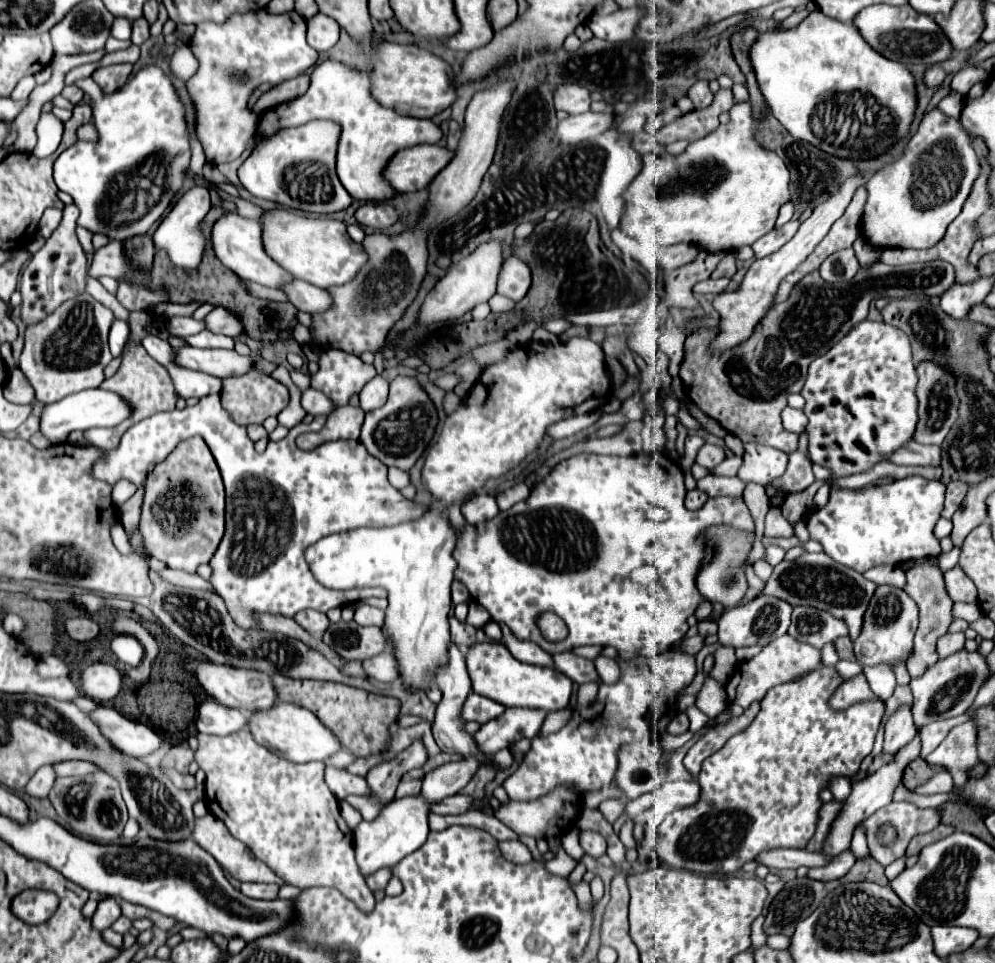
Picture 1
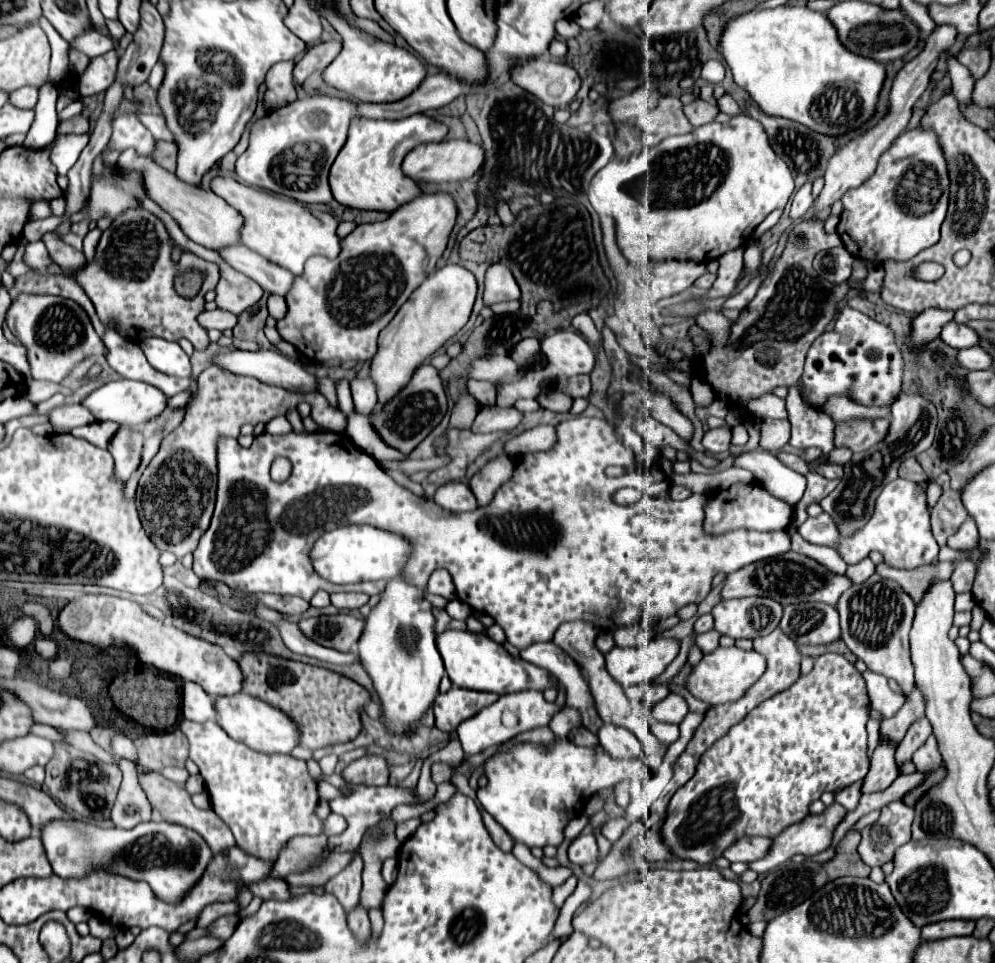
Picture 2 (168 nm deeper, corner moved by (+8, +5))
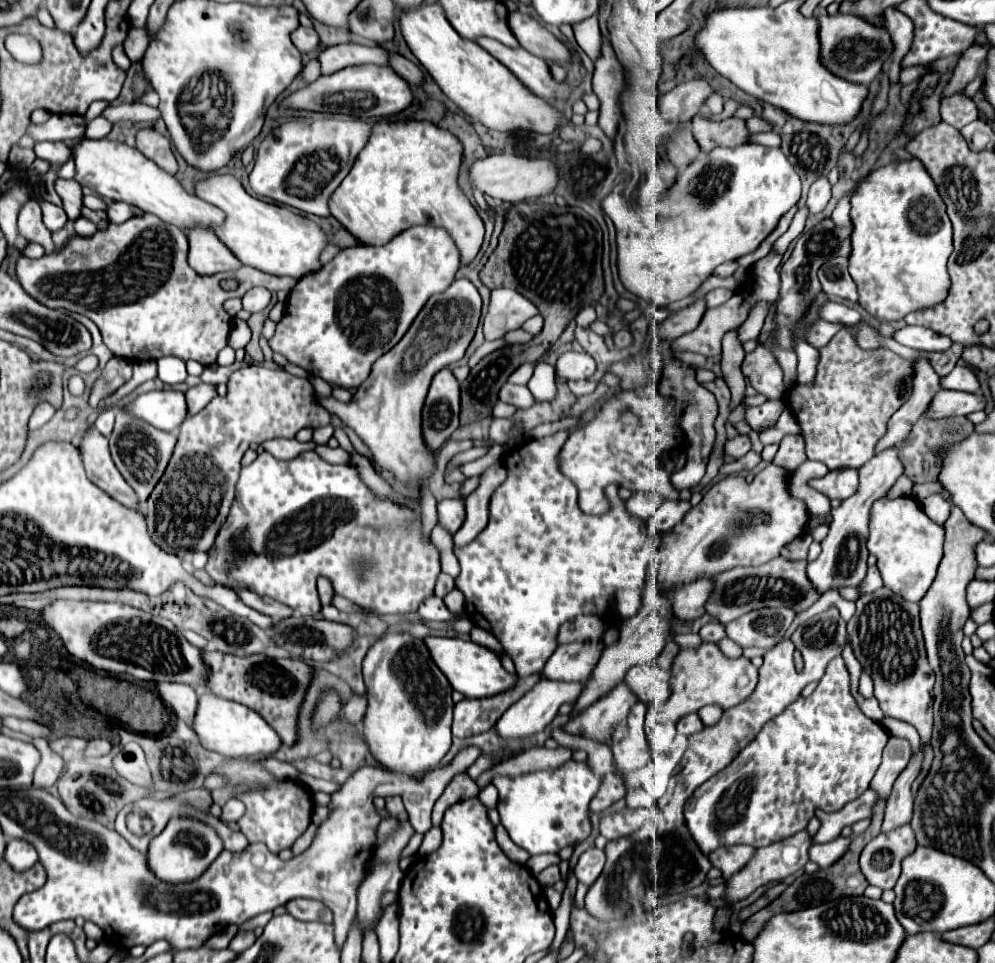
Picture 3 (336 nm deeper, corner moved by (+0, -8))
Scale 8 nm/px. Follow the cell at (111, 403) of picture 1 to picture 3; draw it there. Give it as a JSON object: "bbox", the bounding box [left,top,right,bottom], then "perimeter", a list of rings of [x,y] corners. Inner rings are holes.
{"bbox":[127,389,187,431],"perimeter":[[[161,389],[139,395],[133,403],[127,405],[129,413],[155,425],[157,429],[173,431],[187,417],[187,401],[183,391]]]}

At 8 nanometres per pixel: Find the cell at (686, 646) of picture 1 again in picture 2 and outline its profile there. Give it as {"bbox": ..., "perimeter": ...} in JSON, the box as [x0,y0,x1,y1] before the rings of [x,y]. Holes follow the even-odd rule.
{"bbox":[605,636,679,684],"perimeter":[[[657,636],[641,648],[615,646],[605,654],[607,672],[621,684],[647,684],[665,672],[679,654],[679,640]]]}

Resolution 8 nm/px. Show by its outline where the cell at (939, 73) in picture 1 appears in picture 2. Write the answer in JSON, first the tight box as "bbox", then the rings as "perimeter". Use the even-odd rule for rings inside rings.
{"bbox":[813,24,957,216],"perimeter":[[[941,24],[935,26],[935,30],[927,36],[925,40],[925,48],[923,52],[909,60],[897,74],[895,82],[893,82],[893,90],[889,96],[889,114],[871,130],[867,130],[863,136],[853,138],[849,144],[845,144],[843,148],[839,148],[839,152],[835,152],[835,156],[829,160],[827,172],[825,172],[825,186],[821,190],[821,194],[815,198],[813,202],[813,216],[817,216],[817,212],[827,212],[837,200],[841,200],[841,196],[849,190],[849,188],[857,188],[861,186],[877,168],[877,160],[879,156],[895,142],[895,138],[907,128],[909,118],[911,118],[911,106],[919,100],[919,96],[927,90],[929,82],[931,82],[931,74],[935,72],[935,66],[939,62],[941,52],[947,52],[957,40],[957,30],[955,26],[949,24]]]}

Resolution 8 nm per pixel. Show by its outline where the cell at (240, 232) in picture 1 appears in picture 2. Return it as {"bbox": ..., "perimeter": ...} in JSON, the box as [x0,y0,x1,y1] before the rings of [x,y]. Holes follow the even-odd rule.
{"bbox":[103,150,243,250],"perimeter":[[[133,150],[127,152],[103,152],[103,162],[105,164],[119,164],[121,168],[141,168],[147,190],[149,190],[149,198],[155,200],[165,212],[169,212],[177,224],[181,226],[181,230],[197,244],[209,248],[209,250],[221,250],[221,248],[229,248],[235,244],[241,244],[241,230],[243,230],[243,216],[229,206],[223,198],[219,198],[215,192],[207,192],[203,188],[191,188],[189,184],[183,184],[175,174],[163,170],[161,166],[157,166],[153,160],[143,160],[143,156],[137,156]]]}

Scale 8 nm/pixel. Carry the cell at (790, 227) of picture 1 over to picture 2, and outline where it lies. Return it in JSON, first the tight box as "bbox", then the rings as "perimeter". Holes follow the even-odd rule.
{"bbox":[789,184,813,222],"perimeter":[[[803,184],[803,188],[799,188],[799,192],[793,196],[793,202],[791,202],[791,212],[789,212],[789,218],[791,222],[799,222],[811,208],[813,204],[813,196],[811,196],[811,184]]]}

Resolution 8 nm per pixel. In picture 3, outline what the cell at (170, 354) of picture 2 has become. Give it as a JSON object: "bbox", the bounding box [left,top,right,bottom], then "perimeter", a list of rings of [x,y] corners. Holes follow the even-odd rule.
{"bbox":[157,357,187,385],"perimeter":[[[163,357],[157,361],[159,365],[159,379],[167,385],[183,383],[187,377],[185,361],[179,361],[179,357]]]}

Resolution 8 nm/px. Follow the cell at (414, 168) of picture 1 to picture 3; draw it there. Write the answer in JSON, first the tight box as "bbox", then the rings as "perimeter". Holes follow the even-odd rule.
{"bbox":[469,153,559,203],"perimeter":[[[495,153],[481,161],[475,161],[469,169],[469,179],[481,193],[487,193],[499,201],[521,203],[521,201],[539,199],[543,195],[551,195],[555,191],[559,183],[559,169],[555,167],[557,165],[549,159],[531,159],[511,153]]]}

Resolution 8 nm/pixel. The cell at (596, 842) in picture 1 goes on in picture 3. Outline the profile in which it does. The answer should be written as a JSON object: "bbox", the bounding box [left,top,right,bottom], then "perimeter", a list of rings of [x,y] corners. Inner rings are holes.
{"bbox":[573,847,605,885],"perimeter":[[[591,847],[579,857],[573,871],[575,871],[575,877],[579,883],[591,885],[599,877],[599,873],[603,871],[603,865],[605,865],[605,853],[597,847]]]}

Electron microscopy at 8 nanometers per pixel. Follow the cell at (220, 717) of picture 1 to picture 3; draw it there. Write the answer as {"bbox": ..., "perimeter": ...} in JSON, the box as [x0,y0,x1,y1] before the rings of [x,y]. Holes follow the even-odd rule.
{"bbox":[157,683,197,723],"perimeter":[[[157,683],[157,693],[177,719],[191,723],[197,709],[197,691],[183,683]]]}

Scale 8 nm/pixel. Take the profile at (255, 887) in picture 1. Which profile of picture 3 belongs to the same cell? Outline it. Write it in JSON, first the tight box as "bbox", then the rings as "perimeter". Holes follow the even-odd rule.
{"bbox":[287,899,333,923],"perimeter":[[[293,899],[287,903],[287,911],[301,921],[319,921],[333,923],[333,913],[321,901],[315,899]]]}

